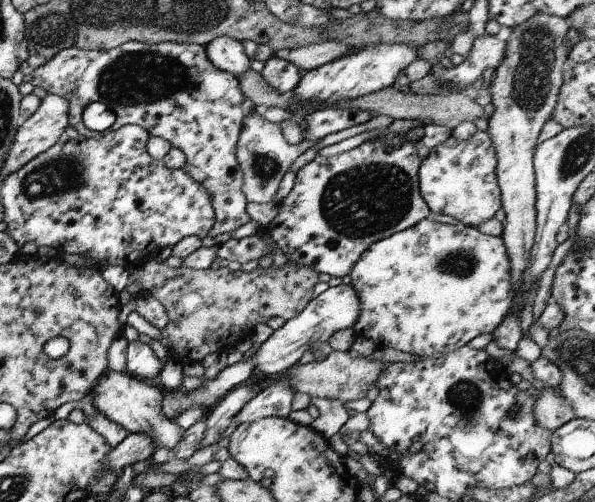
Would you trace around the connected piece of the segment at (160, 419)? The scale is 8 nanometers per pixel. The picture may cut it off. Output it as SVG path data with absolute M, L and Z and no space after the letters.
M106 371L94 382L88 395L92 405L109 419L130 433L146 432L152 439L155 449L166 447L169 451L179 442L184 431L174 421L165 418L160 411L163 389L154 383L132 377L125 372Z

